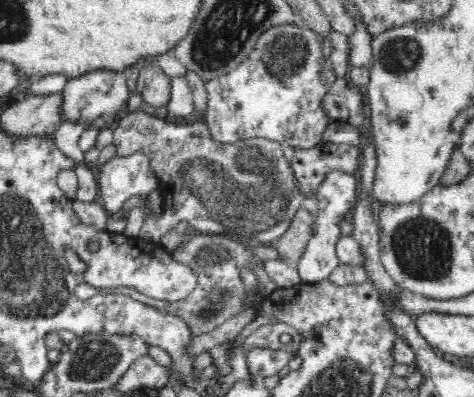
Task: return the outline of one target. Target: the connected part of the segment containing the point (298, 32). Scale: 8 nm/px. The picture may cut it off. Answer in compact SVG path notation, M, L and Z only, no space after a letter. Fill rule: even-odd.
M277 26L267 30L265 34L261 35L261 38L257 40L253 50L249 53L249 56L244 62L232 73L227 75L221 75L215 82L211 82L207 85L209 92L209 108L207 108L207 114L205 116L205 125L207 127L207 134L209 140L217 144L241 144L247 140L263 139L277 143L284 147L293 148L293 150L311 150L316 148L317 144L322 144L324 141L325 130L328 128L328 122L323 116L322 110L320 109L320 100L325 96L325 93L329 90L329 87L335 82L335 70L332 66L333 60L330 57L325 56L322 51L321 39L319 34L305 26Z

